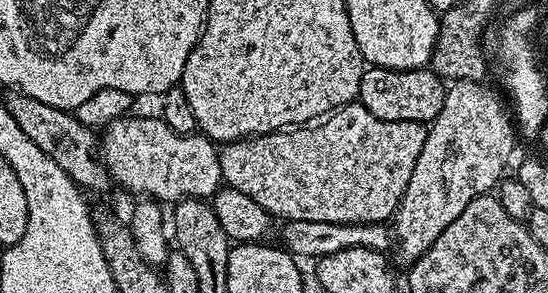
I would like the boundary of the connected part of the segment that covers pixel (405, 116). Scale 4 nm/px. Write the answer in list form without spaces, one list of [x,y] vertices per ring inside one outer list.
[[[367,66],[360,77],[357,102],[362,103],[372,117],[380,117],[380,121],[416,121],[429,125],[440,109],[444,109],[446,89],[442,76],[432,69],[397,71]]]

